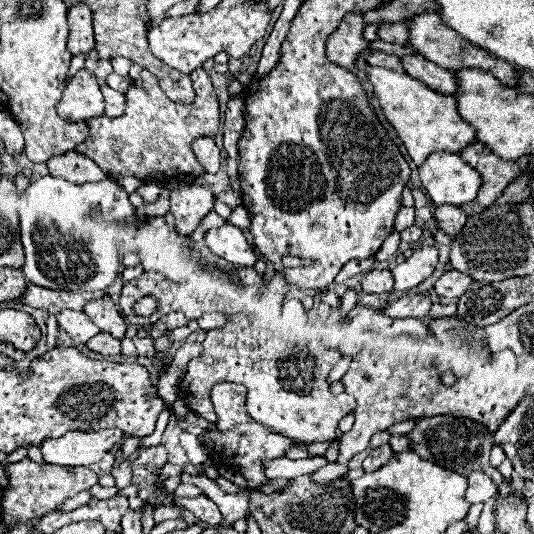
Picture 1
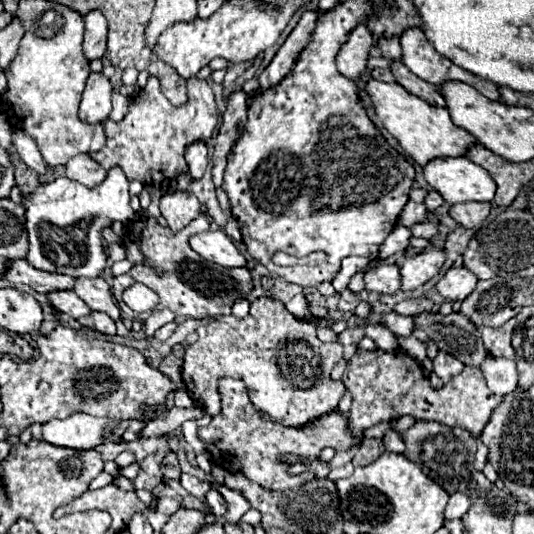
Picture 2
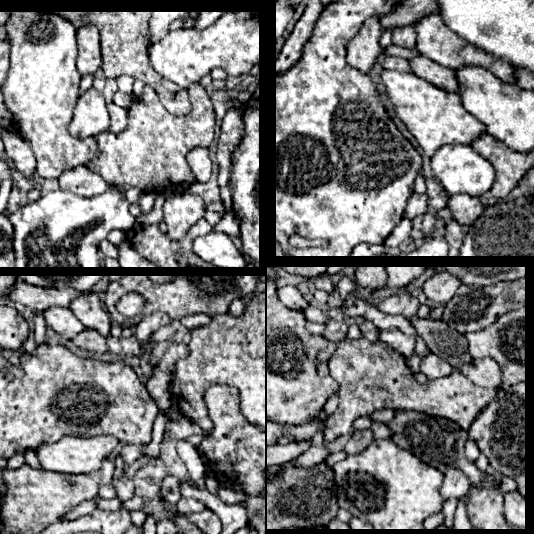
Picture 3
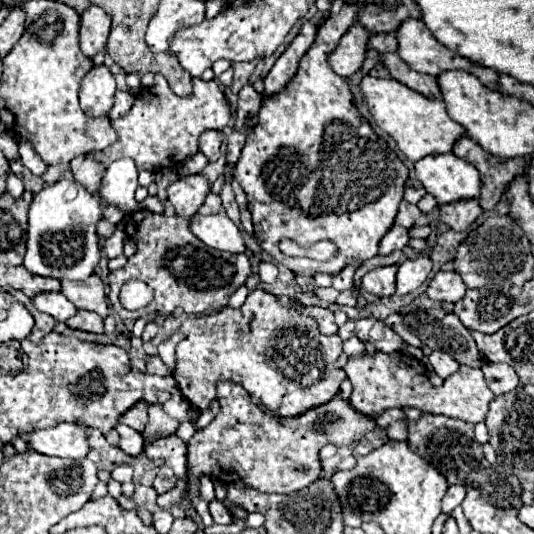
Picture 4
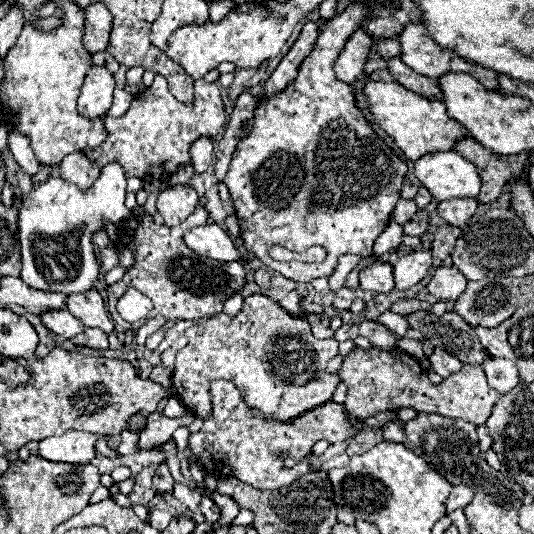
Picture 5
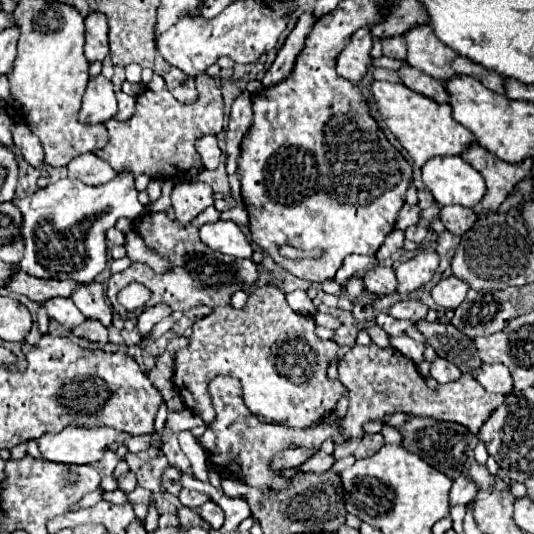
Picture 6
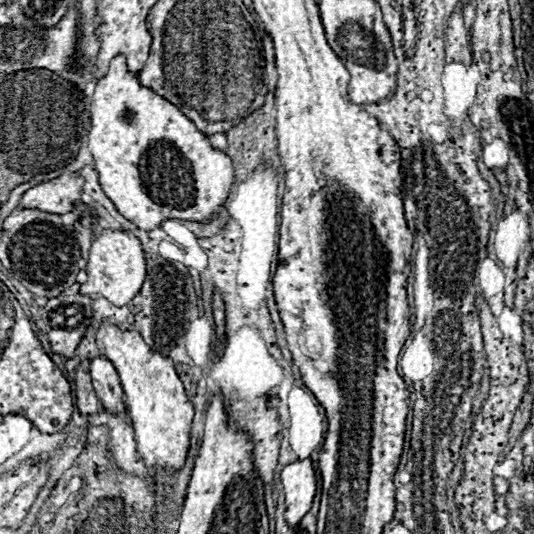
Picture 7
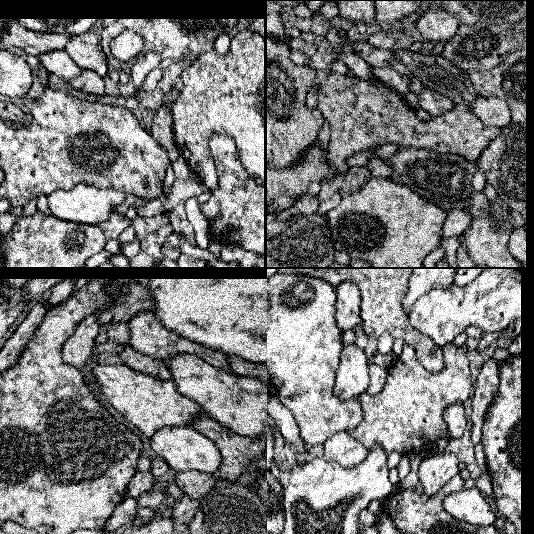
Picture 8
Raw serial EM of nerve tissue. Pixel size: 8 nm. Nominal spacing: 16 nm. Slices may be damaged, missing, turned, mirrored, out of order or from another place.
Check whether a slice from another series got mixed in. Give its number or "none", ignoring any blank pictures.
7

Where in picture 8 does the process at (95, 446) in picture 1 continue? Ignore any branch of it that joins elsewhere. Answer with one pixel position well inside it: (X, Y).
(84, 204)

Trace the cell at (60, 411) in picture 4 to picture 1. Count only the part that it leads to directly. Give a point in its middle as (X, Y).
(63, 394)

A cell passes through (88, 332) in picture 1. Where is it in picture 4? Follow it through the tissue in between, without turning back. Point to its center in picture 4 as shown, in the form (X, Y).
(58, 305)

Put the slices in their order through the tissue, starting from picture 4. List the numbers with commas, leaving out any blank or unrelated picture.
4, 5, 2, 8, 6, 3, 1

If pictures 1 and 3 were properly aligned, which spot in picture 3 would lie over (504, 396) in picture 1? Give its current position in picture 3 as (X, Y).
(473, 400)

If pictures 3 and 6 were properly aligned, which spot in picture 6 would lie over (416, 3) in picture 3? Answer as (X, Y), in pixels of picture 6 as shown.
(408, 15)

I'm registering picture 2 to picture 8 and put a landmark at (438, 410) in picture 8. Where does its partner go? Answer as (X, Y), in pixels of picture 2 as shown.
(179, 148)

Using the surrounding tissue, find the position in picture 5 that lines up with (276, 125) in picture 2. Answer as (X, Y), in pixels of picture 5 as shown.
(279, 127)

